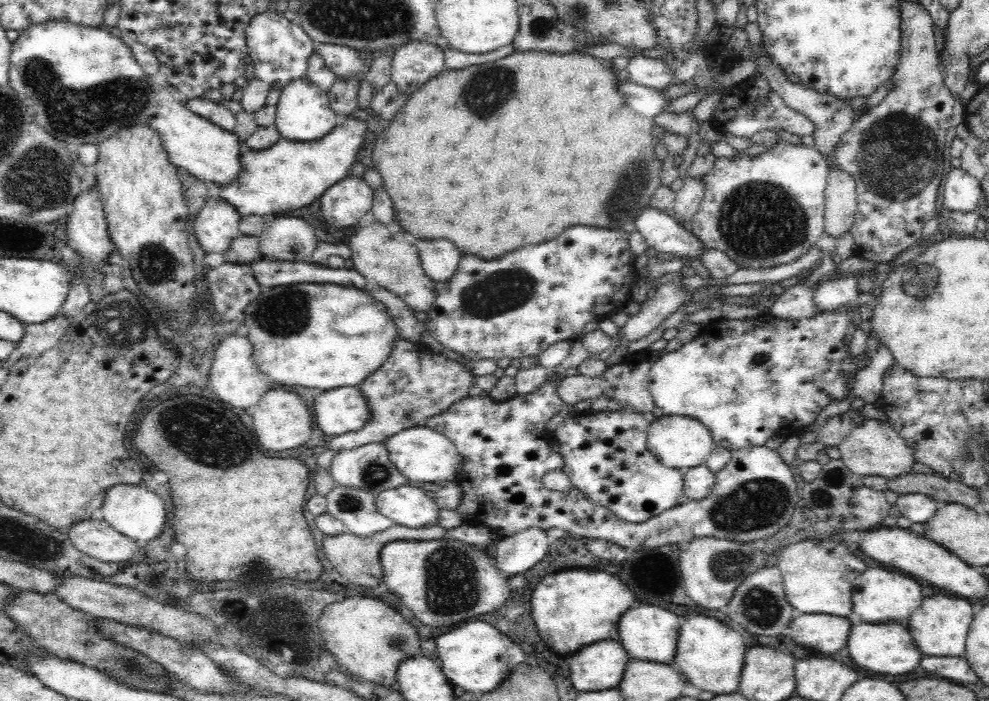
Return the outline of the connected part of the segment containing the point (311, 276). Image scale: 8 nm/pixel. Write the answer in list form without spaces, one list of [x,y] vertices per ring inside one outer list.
[[[266,258],[251,262],[251,267],[256,281],[266,289],[299,283],[318,283],[362,290],[366,285],[366,278],[356,272],[355,268],[332,269],[314,262],[284,262]]]

